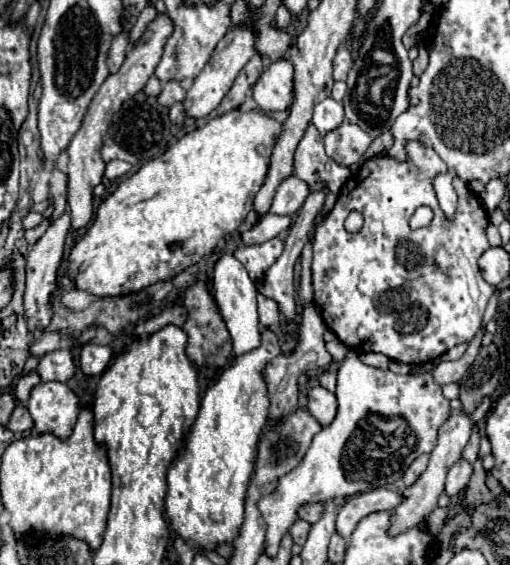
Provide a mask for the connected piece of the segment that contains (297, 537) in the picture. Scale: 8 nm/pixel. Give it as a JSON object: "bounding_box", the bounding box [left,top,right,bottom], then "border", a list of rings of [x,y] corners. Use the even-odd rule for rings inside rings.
{"bounding_box":[291,519,311,545],"border":[[[299,519],[293,527],[291,527],[291,537],[293,537],[293,541],[297,543],[297,545],[303,545],[305,541],[307,541],[307,535],[309,535],[309,529],[311,529],[311,525],[309,523],[305,523],[303,519]]]}

